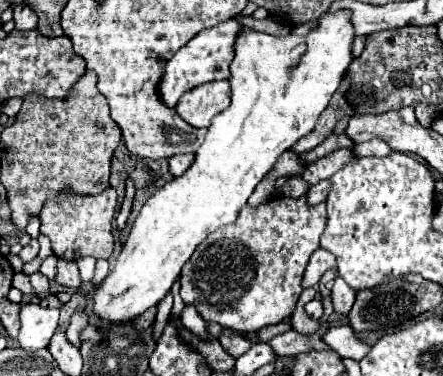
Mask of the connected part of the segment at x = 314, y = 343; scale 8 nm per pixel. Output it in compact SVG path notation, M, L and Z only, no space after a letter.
M289 329L277 337L273 337L269 341L269 345L275 347L275 353L279 357L297 357L297 355L305 355L309 351L333 351L321 337L319 333L311 333L311 335L303 335L295 329Z

